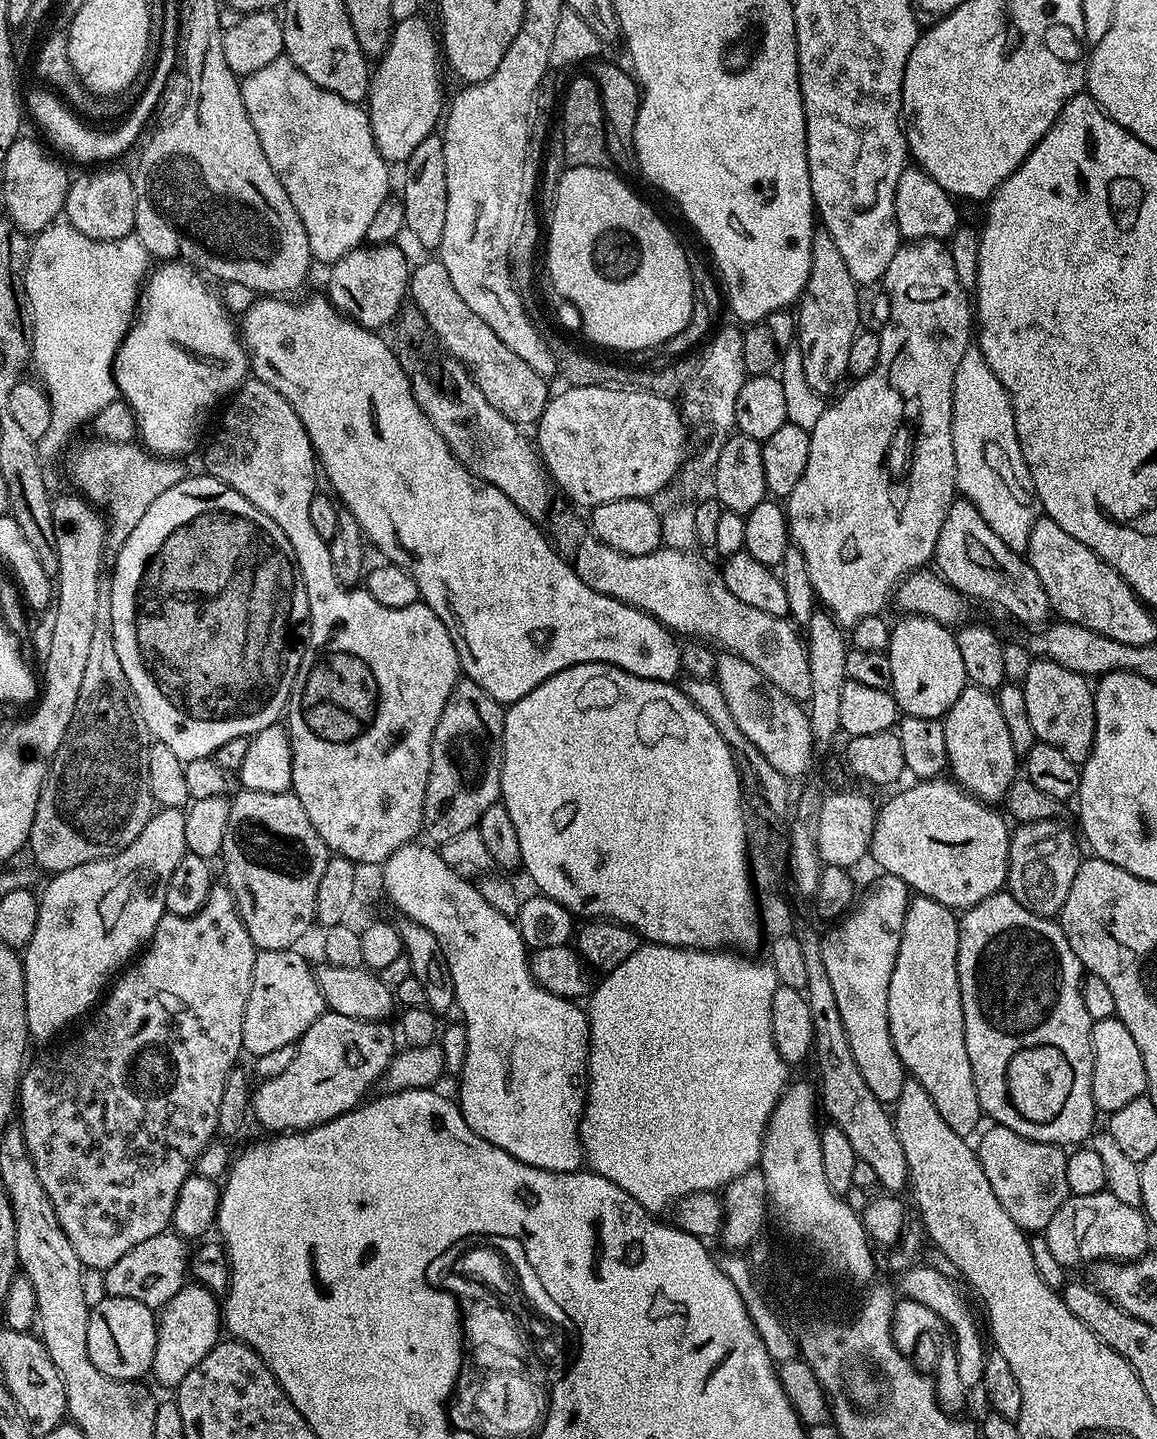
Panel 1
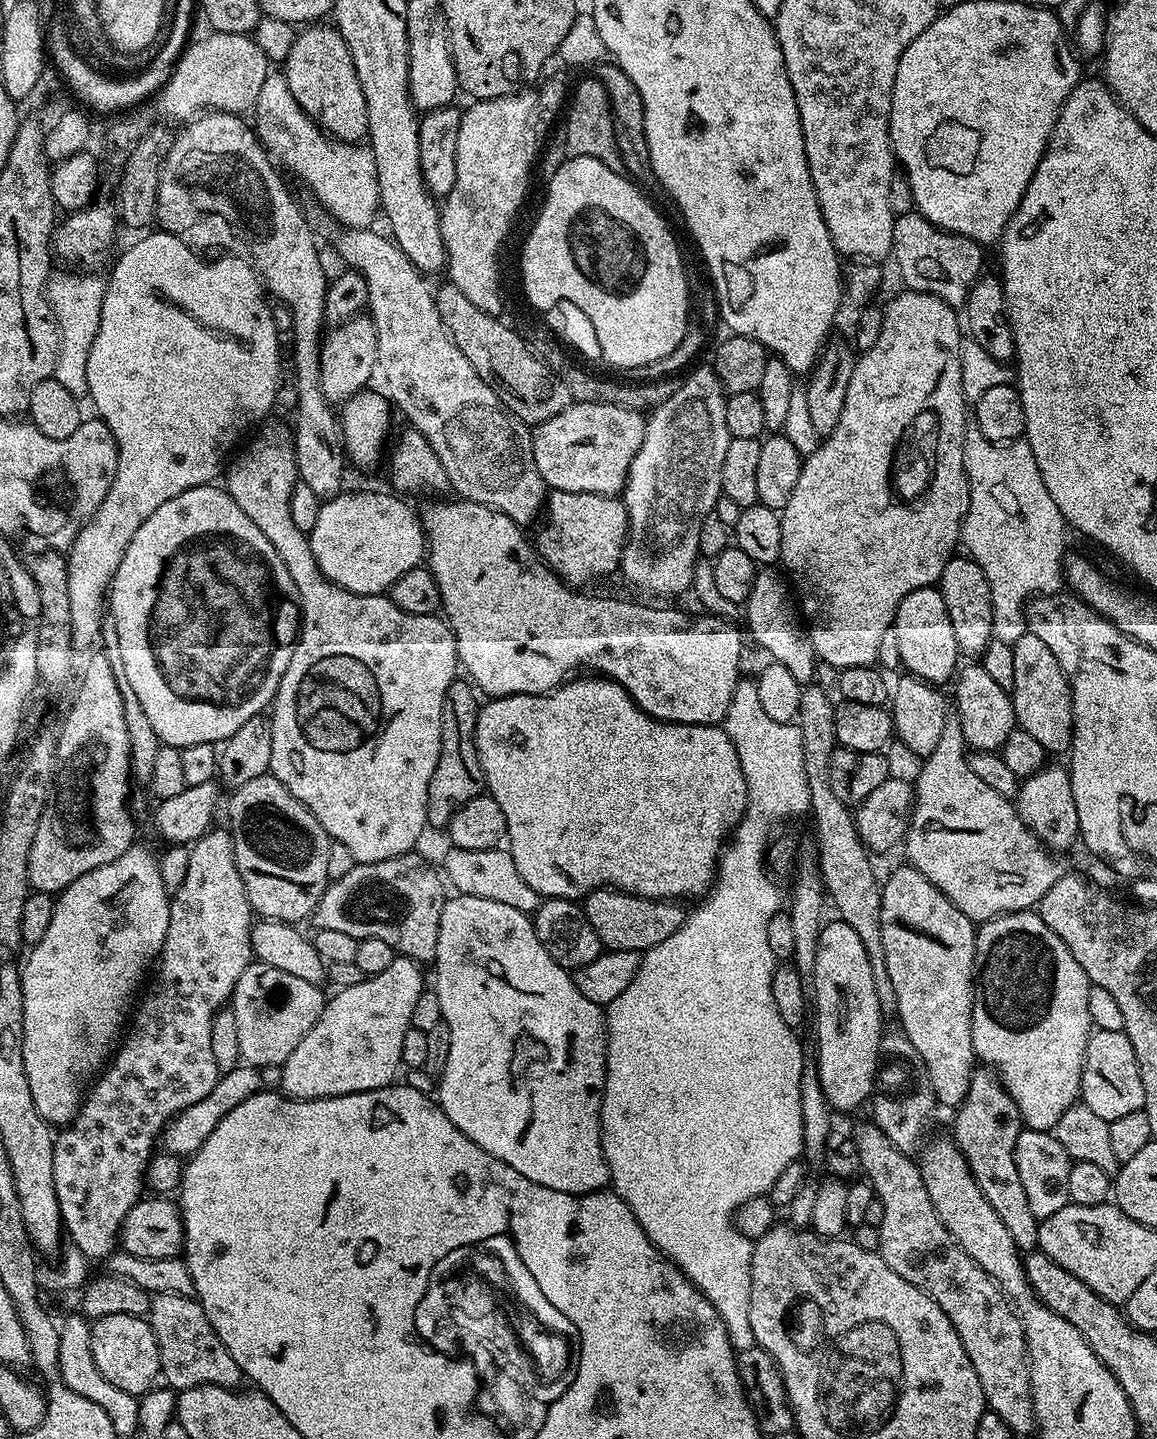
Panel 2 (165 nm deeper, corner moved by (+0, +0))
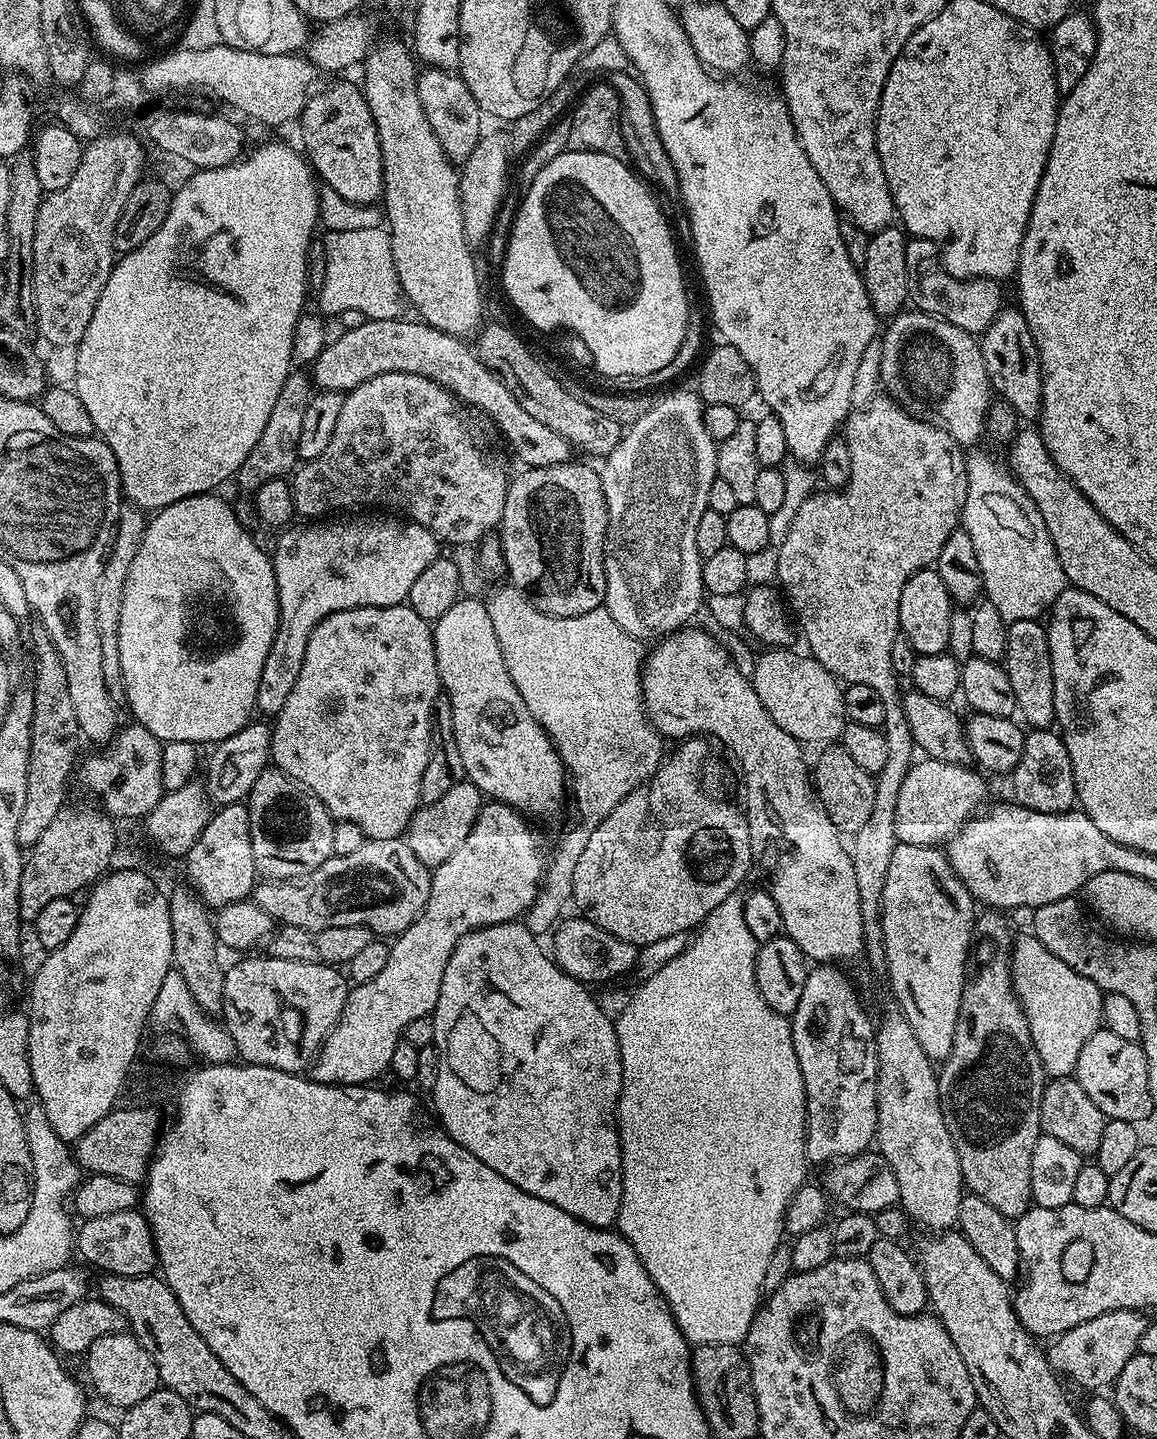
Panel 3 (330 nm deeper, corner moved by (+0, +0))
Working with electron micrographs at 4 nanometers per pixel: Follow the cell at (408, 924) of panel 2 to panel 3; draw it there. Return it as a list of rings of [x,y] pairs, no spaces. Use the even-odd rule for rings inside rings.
[[[400,838],[395,840],[365,839],[364,845],[362,845],[355,854],[332,855],[329,860],[322,862],[322,866],[318,866],[318,870],[314,870],[305,876],[300,876],[296,880],[264,880],[263,882],[257,883],[254,889],[254,903],[262,910],[266,910],[266,914],[270,914],[273,921],[279,922],[280,924],[289,924],[290,926],[300,926],[302,930],[313,934],[321,932],[322,930],[330,930],[334,926],[362,926],[363,928],[369,928],[377,937],[395,938],[399,936],[401,932],[406,931],[422,914],[422,910],[430,898],[431,889],[432,872],[422,862],[418,862],[418,858],[414,858],[414,852],[410,850],[407,842]]]

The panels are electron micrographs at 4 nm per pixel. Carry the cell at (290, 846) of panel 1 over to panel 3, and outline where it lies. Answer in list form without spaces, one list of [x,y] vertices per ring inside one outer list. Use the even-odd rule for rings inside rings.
[[[269,766],[264,769],[262,774],[258,774],[258,782],[254,782],[254,786],[250,790],[247,798],[248,813],[250,814],[250,846],[254,846],[254,862],[256,863],[257,873],[264,880],[296,880],[300,876],[310,874],[314,870],[318,870],[318,866],[322,866],[322,862],[326,862],[332,857],[334,850],[334,821],[332,815],[326,810],[326,806],[319,800],[318,797],[312,795],[311,792],[300,787],[296,781],[280,771],[275,766]]]

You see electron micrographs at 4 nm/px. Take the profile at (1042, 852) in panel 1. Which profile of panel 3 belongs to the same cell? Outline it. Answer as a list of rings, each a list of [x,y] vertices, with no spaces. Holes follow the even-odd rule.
[[[1037,728],[1029,731],[1024,737],[1022,758],[1018,766],[1010,773],[1012,792],[1015,803],[1024,808],[1038,810],[1042,814],[1071,812],[1077,807],[1076,783],[1072,759],[1064,745],[1064,738],[1059,731],[1052,728]]]

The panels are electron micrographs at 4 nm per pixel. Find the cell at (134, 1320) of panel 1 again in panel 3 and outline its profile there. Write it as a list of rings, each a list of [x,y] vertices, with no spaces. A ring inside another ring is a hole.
[[[127,1331],[118,1334],[106,1334],[106,1338],[98,1338],[94,1346],[86,1353],[88,1359],[88,1376],[92,1379],[92,1388],[108,1404],[119,1410],[132,1408],[142,1398],[146,1398],[155,1388],[161,1387],[158,1366],[154,1366],[154,1358]]]

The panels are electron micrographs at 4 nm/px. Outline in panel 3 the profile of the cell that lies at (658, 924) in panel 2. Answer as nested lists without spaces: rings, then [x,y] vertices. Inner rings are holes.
[[[689,738],[677,743],[673,747],[676,749],[673,752],[671,749],[670,755],[661,763],[659,770],[653,774],[652,779],[647,781],[646,787],[638,786],[630,794],[626,794],[626,798],[622,798],[622,802],[618,802],[614,806],[614,810],[610,810],[608,817],[592,831],[586,842],[586,850],[582,850],[582,854],[578,858],[578,866],[574,866],[572,898],[575,907],[581,908],[577,909],[582,913],[585,920],[594,922],[602,930],[614,934],[614,938],[643,946],[658,942],[658,938],[670,938],[670,934],[699,929],[700,925],[704,923],[704,919],[726,897],[733,895],[739,889],[736,887],[747,878],[748,868],[753,867],[747,815],[741,809],[739,812],[730,801],[723,800],[716,793],[716,784],[708,777],[708,744],[709,741],[704,738]]]

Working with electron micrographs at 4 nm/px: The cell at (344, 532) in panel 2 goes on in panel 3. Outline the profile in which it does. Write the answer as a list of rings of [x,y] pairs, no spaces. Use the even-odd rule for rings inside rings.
[[[392,514],[372,515],[376,516],[368,516],[365,520],[352,520],[349,524],[308,522],[305,523],[308,524],[305,528],[292,526],[279,533],[279,536],[281,536],[280,541],[276,544],[276,553],[273,551],[270,559],[272,561],[272,569],[274,570],[274,578],[276,579],[276,589],[278,590],[280,621],[276,627],[274,642],[270,642],[270,654],[266,654],[266,662],[262,662],[262,678],[258,682],[258,694],[256,695],[256,708],[259,711],[264,711],[269,718],[279,716],[282,706],[286,706],[286,698],[290,698],[290,690],[294,690],[294,682],[298,682],[298,674],[302,674],[302,658],[306,654],[306,642],[310,638],[312,631],[316,629],[316,625],[321,624],[330,614],[341,612],[342,610],[350,610],[351,608],[385,608],[386,606],[405,603],[410,594],[410,586],[414,586],[414,581],[418,578],[418,574],[422,574],[422,570],[426,570],[426,566],[430,566],[430,562],[438,559],[438,552],[436,552],[438,539],[430,530],[420,524],[413,523],[407,518],[397,518]]]

